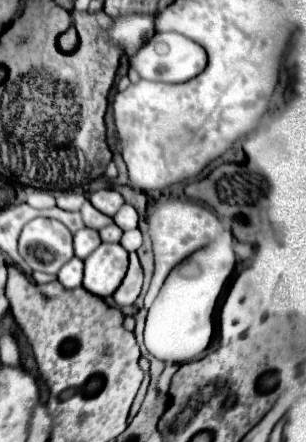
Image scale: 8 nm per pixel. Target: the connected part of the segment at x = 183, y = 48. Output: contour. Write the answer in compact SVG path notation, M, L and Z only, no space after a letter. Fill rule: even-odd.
M156 32L152 40L146 42L132 58L132 64L140 78L156 82L188 82L206 68L206 52L202 46L194 44L190 38L176 32Z

